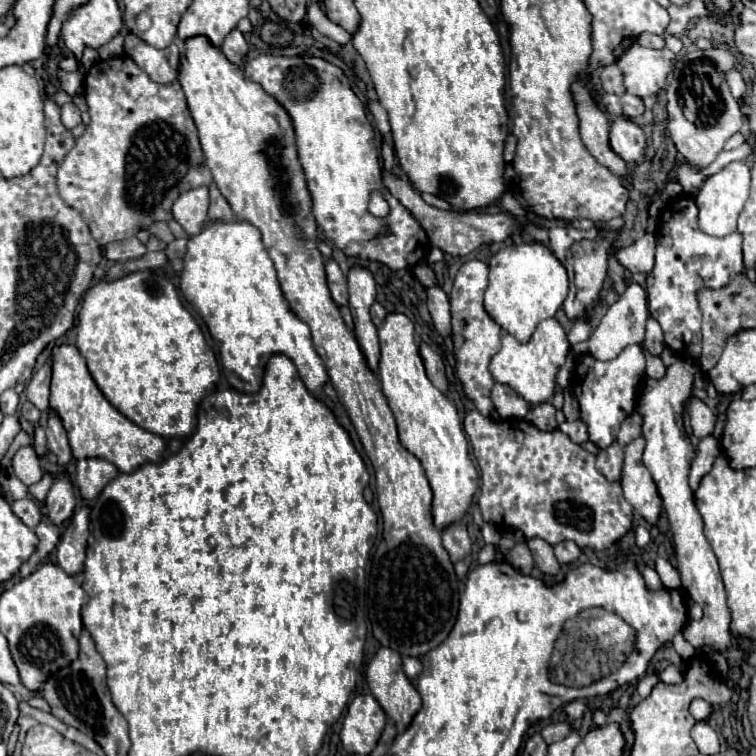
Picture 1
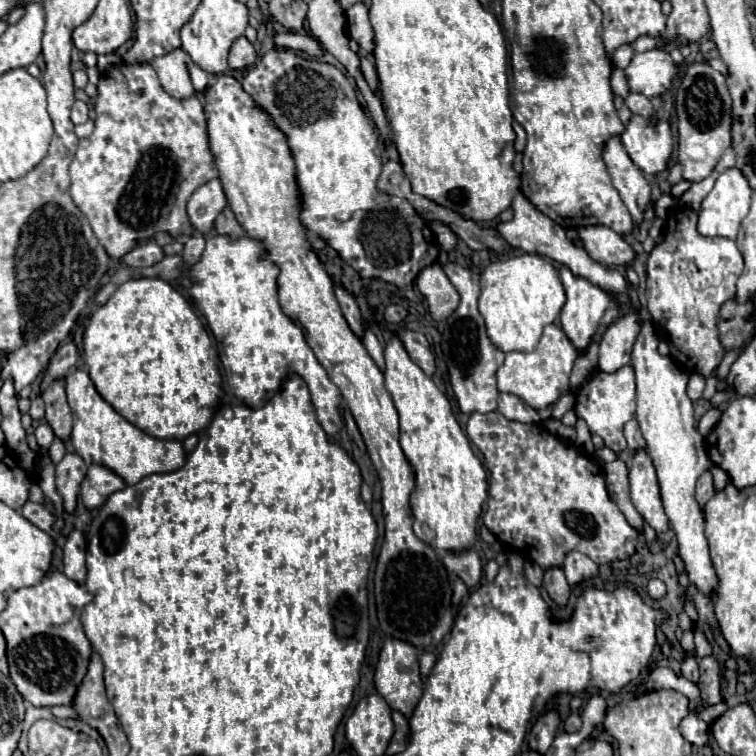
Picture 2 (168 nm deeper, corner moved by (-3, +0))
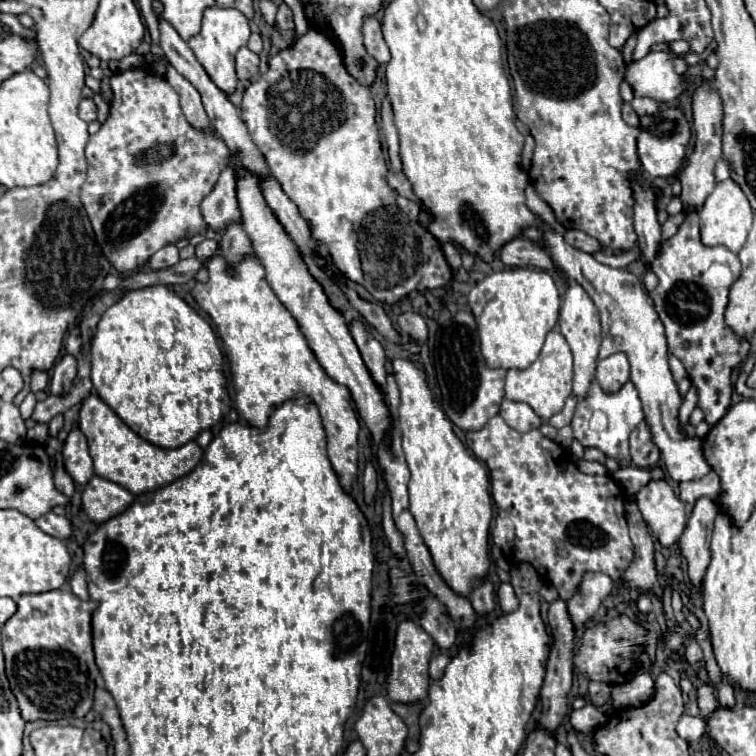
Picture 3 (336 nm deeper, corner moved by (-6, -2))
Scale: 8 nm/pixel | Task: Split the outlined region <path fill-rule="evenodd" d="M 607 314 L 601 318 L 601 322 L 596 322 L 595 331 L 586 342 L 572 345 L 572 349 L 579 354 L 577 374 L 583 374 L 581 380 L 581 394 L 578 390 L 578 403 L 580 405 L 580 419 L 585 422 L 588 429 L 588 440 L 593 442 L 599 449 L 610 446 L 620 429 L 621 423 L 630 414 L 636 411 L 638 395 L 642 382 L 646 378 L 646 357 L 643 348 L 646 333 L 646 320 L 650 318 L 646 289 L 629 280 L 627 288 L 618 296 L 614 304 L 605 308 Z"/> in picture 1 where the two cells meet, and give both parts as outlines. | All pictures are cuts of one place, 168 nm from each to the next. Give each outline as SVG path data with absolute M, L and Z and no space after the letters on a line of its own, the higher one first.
M629 280L624 292L618 296L614 304L605 308L604 311L607 311L607 314L601 318L599 325L596 322L596 329L593 331L591 337L586 342L572 345L572 349L576 354L592 354L594 358L606 361L616 358L622 352L623 348L626 348L630 344L639 344L639 346L643 347L646 320L650 318L650 312L646 289L641 284Z
M630 344L610 360L602 361L592 354L583 354L578 358L577 374L583 374L581 394L578 390L580 419L588 429L588 440L599 449L610 446L620 429L621 423L636 411L638 395L642 382L646 378L645 349L639 344Z

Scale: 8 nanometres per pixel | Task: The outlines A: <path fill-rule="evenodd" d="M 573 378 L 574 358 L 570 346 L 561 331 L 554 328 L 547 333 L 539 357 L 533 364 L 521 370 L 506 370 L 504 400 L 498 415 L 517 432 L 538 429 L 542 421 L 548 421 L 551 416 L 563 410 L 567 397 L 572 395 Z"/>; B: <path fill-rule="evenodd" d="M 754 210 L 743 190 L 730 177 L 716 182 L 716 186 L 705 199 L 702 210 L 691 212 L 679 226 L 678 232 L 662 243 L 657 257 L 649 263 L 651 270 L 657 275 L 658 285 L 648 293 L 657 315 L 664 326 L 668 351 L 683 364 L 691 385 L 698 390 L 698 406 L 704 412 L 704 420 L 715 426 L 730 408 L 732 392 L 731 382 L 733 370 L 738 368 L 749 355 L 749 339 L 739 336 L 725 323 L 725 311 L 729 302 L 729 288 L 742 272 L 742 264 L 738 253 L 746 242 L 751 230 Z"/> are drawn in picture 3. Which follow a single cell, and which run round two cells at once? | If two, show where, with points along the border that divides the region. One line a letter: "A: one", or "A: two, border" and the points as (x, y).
A: two, border (504, 399), (523, 401), (542, 420)
B: two, border (698, 212), (700, 239), (707, 246), (721, 244), (737, 253)

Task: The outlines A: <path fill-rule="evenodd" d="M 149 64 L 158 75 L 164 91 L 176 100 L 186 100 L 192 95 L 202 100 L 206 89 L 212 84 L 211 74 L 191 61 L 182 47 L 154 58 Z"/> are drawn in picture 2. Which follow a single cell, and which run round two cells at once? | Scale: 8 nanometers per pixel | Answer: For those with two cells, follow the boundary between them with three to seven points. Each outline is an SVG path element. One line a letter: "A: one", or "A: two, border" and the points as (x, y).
A: two, border (190, 60), (187, 63), (187, 71), (195, 94)

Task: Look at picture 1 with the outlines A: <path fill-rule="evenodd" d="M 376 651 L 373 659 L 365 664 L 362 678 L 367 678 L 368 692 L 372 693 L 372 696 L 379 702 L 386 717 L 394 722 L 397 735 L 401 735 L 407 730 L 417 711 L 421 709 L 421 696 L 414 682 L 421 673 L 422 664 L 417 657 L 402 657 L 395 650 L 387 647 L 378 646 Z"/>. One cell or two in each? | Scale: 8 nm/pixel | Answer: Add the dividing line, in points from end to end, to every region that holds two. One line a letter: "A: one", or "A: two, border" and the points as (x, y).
A: two, border (402, 657), (402, 671), (413, 682)

